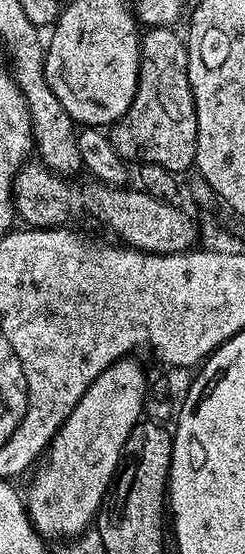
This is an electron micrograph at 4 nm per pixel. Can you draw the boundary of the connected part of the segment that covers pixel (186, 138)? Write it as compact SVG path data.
M149 27L140 38L140 73L136 82L136 97L132 99L132 104L126 110L126 114L117 120L110 128L110 139L114 150L125 162L139 162L140 164L157 164L158 166L166 166L166 170L177 174L183 174L187 168L191 169L196 162L196 107L194 106L194 98L190 90L190 78L188 77L188 45L171 27L154 28Z

